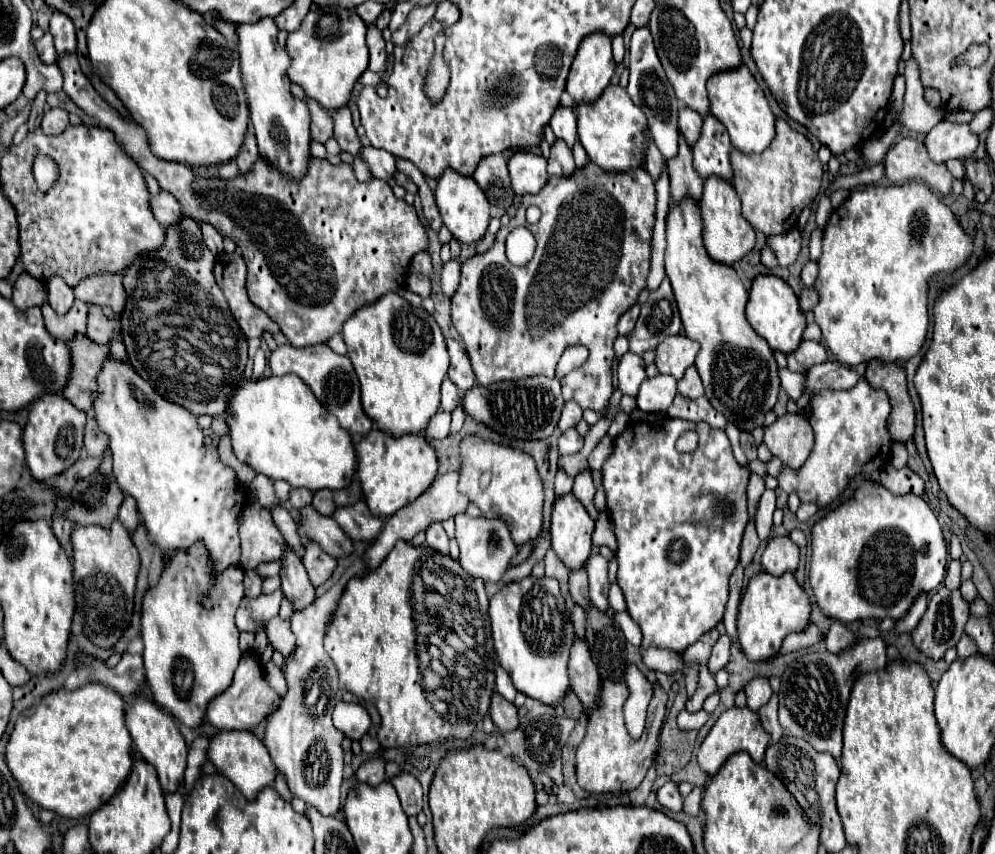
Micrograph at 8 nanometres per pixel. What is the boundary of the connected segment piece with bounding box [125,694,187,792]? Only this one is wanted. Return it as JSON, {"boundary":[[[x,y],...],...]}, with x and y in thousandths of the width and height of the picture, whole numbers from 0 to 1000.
{"boundary":[[[138,813],[136,822],[128,827],[126,831],[126,845],[128,852],[132,857],[134,871],[138,876],[138,881],[156,897],[160,916],[164,920],[164,925],[168,927],[178,927],[180,916],[184,913],[184,904],[186,904],[186,892],[188,892],[188,871],[174,843],[172,836],[168,836],[164,829],[160,829],[154,820],[146,820]]]}

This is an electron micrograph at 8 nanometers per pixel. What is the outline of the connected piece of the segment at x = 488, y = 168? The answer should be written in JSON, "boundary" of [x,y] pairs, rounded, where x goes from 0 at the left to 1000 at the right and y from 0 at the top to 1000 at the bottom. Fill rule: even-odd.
{"boundary":[[[504,180],[487,183],[479,192],[475,211],[483,218],[483,222],[487,225],[487,230],[493,239],[504,241],[504,244],[512,244],[516,239],[516,222],[514,222],[514,213],[512,213],[508,183],[504,183]]]}

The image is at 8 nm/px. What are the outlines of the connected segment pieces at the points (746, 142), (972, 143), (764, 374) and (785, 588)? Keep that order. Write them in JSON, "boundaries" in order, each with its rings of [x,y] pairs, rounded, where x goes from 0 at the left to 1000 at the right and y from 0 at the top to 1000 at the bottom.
{"boundaries":[[[[749,75],[717,87],[711,94],[711,108],[715,119],[713,131],[729,145],[735,159],[735,169],[739,173],[743,173],[745,178],[767,178],[775,169],[779,159],[779,136],[773,126],[767,105],[763,103],[763,98],[759,96],[757,87]]],[[[946,141],[932,159],[930,173],[938,190],[952,190],[956,185],[974,185],[980,178],[984,162],[974,152],[972,145],[958,145]]],[[[686,234],[684,239],[674,239],[670,251],[670,293],[668,293],[668,319],[674,328],[676,344],[682,358],[684,377],[688,391],[694,398],[703,400],[703,415],[698,429],[709,452],[709,464],[723,480],[731,494],[737,494],[741,501],[755,506],[761,499],[767,499],[769,485],[779,475],[781,459],[783,459],[783,443],[781,443],[781,424],[777,419],[777,410],[773,403],[753,382],[749,372],[749,356],[751,356],[751,340],[743,328],[741,319],[731,311],[723,309],[713,302],[709,286],[707,286],[707,253],[705,239],[696,239],[696,234]]],[[[773,670],[759,672],[745,698],[741,719],[741,745],[747,766],[757,775],[781,768],[791,742],[809,738],[809,733],[813,731],[813,717],[813,700],[809,691],[799,681],[797,672],[787,672],[783,677],[775,674]]]]}

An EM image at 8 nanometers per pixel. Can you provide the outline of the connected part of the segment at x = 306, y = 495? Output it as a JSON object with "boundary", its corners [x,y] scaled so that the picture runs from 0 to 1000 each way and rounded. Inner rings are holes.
{"boundary":[[[292,571],[292,583],[290,583],[290,588],[294,590],[294,595],[303,597],[305,593],[313,590],[313,581],[315,581],[315,576],[309,574],[309,571]]]}

